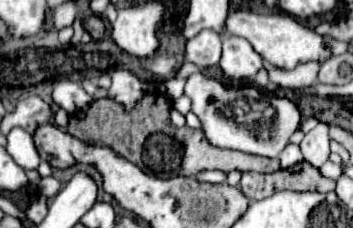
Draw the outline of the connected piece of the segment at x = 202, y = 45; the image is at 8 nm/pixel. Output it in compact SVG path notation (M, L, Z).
M202 30L198 32L198 36L186 42L186 60L200 68L216 66L220 60L220 52L222 52L222 40L216 32L210 30Z

